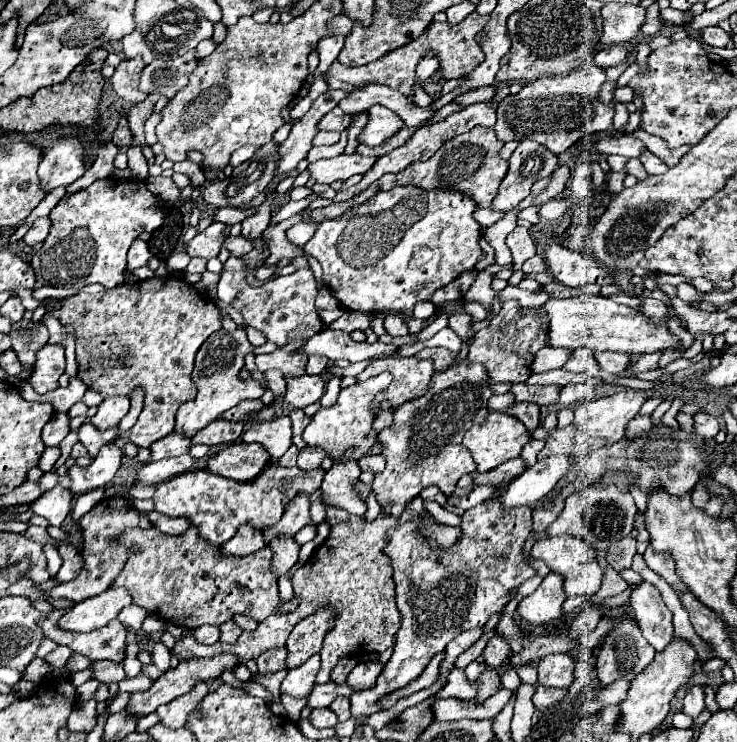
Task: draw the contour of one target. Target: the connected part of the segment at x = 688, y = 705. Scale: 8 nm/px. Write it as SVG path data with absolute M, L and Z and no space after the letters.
M692 686L686 696L684 696L684 714L688 714L690 718L698 718L698 714L706 708L704 704L704 688L702 686Z

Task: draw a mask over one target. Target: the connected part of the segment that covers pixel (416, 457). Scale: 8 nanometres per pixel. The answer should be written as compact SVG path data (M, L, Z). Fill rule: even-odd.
M454 362L446 372L436 372L432 376L432 384L430 390L418 398L418 400L410 400L406 404L402 404L396 412L394 412L394 426L386 428L380 432L378 440L384 446L384 456L386 456L386 470L376 474L374 478L374 490L376 490L376 498L382 506L382 510L390 516L400 516L404 506L418 496L420 490L424 490L426 486L438 486L446 496L450 496L456 490L456 482L464 476L464 474L472 474L476 472L476 464L470 456L470 452L464 448L462 438L466 434L466 430L470 430L474 424L482 424L482 420L486 420L488 416L488 400L494 394L490 388L490 376L486 372L486 368L478 362Z

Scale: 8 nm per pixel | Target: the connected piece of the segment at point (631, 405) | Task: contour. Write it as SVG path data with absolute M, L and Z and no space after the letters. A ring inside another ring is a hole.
M624 390L608 398L588 402L576 408L574 424L586 430L590 436L606 438L608 442L620 442L626 434L626 426L638 416L646 394L642 390Z

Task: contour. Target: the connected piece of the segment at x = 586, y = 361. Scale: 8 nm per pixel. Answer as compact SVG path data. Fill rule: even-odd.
M580 348L580 350L576 350L572 356L574 356L574 358L564 364L564 370L568 370L568 372L584 372L584 374L590 376L590 378L602 378L602 380L608 382L608 384L620 384L620 386L636 388L636 382L638 382L636 378L618 378L618 376L614 376L614 374L602 372L602 370L598 368L598 362L594 360L594 352L592 352L592 350Z

